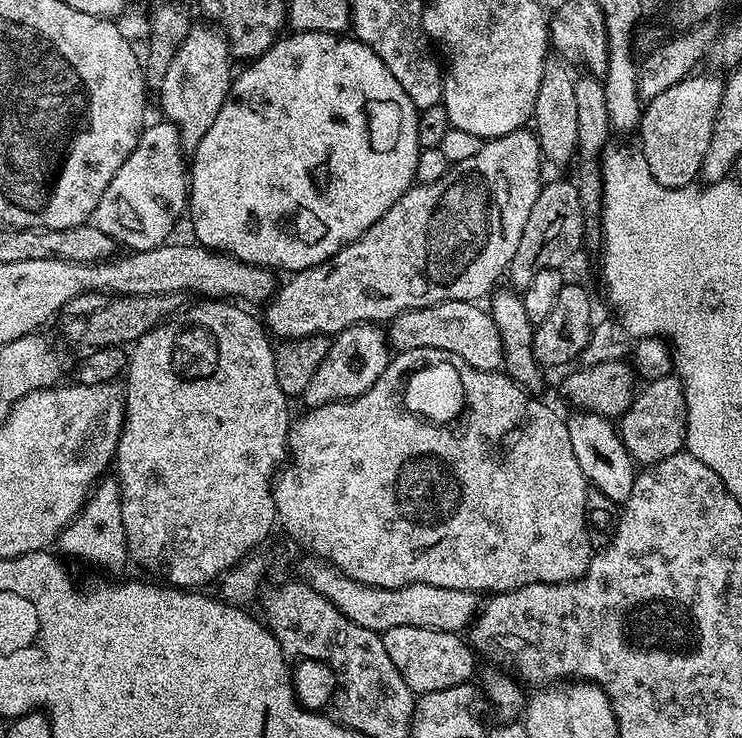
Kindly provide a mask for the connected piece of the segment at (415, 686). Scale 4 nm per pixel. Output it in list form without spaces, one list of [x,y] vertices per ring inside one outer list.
[[[394,626],[394,630],[386,630],[382,635],[386,654],[390,654],[390,662],[398,666],[398,674],[402,674],[406,686],[413,694],[446,690],[473,679],[472,671],[476,668],[478,656],[473,645],[463,635],[422,626]]]

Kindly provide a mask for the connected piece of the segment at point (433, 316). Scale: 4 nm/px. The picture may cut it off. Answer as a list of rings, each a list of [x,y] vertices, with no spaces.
[[[451,300],[425,308],[406,310],[398,314],[386,328],[387,341],[396,352],[406,350],[418,350],[419,348],[437,348],[446,350],[458,358],[462,358],[471,368],[477,368],[483,372],[497,371],[503,365],[502,338],[498,338],[498,326],[494,326],[494,318],[487,307],[470,300]]]

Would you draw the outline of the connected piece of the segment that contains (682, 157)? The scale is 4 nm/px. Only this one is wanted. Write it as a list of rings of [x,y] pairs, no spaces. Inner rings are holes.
[[[693,74],[682,82],[670,86],[670,90],[662,90],[658,98],[647,101],[640,113],[638,129],[638,148],[643,152],[646,162],[650,166],[650,174],[662,186],[667,188],[687,188],[697,183],[700,176],[700,167],[704,161],[706,150],[710,150],[712,127],[718,118],[718,110],[724,93],[724,80],[716,76],[699,76]]]

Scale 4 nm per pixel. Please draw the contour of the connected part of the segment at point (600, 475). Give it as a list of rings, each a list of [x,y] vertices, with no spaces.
[[[572,414],[567,417],[570,430],[570,446],[574,450],[574,458],[578,458],[578,466],[582,466],[582,474],[589,485],[596,488],[616,506],[623,505],[630,498],[630,490],[634,490],[634,482],[638,471],[632,456],[622,442],[617,425],[609,417],[591,414]]]

